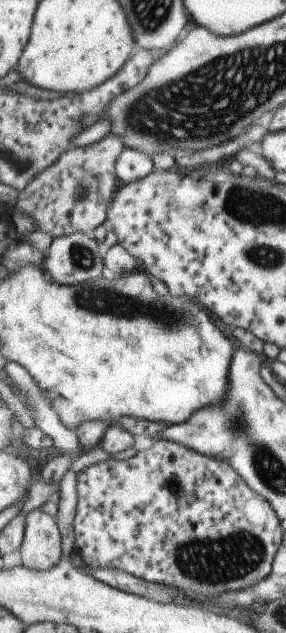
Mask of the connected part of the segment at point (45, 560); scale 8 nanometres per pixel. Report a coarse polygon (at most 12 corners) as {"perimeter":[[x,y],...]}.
{"perimeter":[[26,515],[23,565],[53,569],[64,556],[55,517]]}

